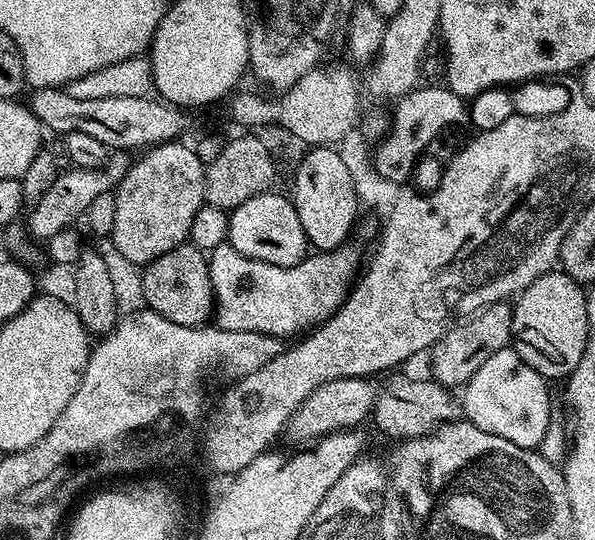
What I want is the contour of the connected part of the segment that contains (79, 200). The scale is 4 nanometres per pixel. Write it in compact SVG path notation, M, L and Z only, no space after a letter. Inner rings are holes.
M114 154L107 159L106 163L97 168L76 168L73 166L59 171L56 182L44 190L40 199L33 201L30 212L30 232L38 242L45 242L52 238L52 234L60 230L77 225L83 219L88 210L88 206L100 194L117 189L118 183L124 178L124 174L129 170L132 160L126 154Z

